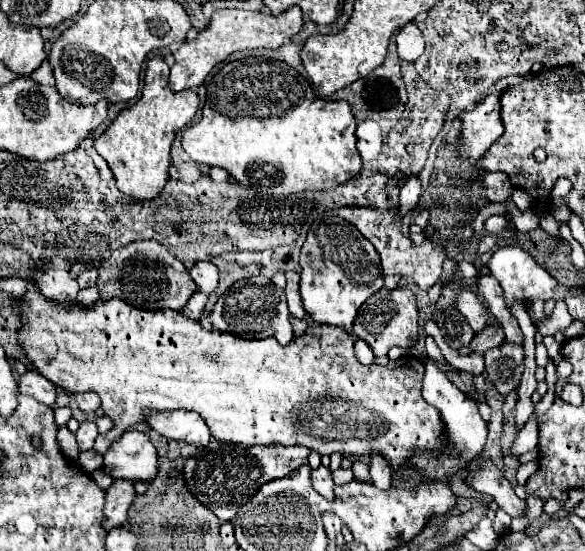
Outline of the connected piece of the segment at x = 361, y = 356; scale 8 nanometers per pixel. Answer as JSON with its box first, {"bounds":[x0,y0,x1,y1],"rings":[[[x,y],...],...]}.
{"bounds":[355,339,375,365],"rings":[[[357,339],[355,341],[355,357],[361,365],[373,365],[375,363],[375,355],[373,355],[373,349],[363,341],[363,339]]]}

